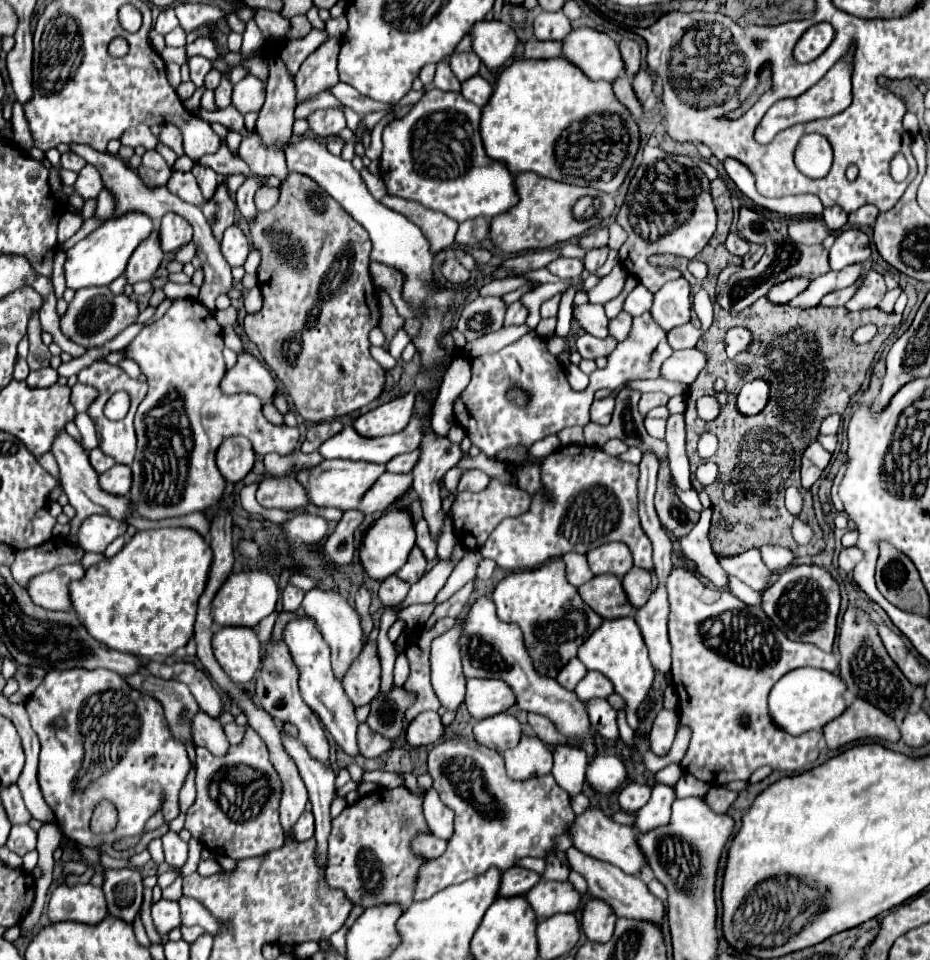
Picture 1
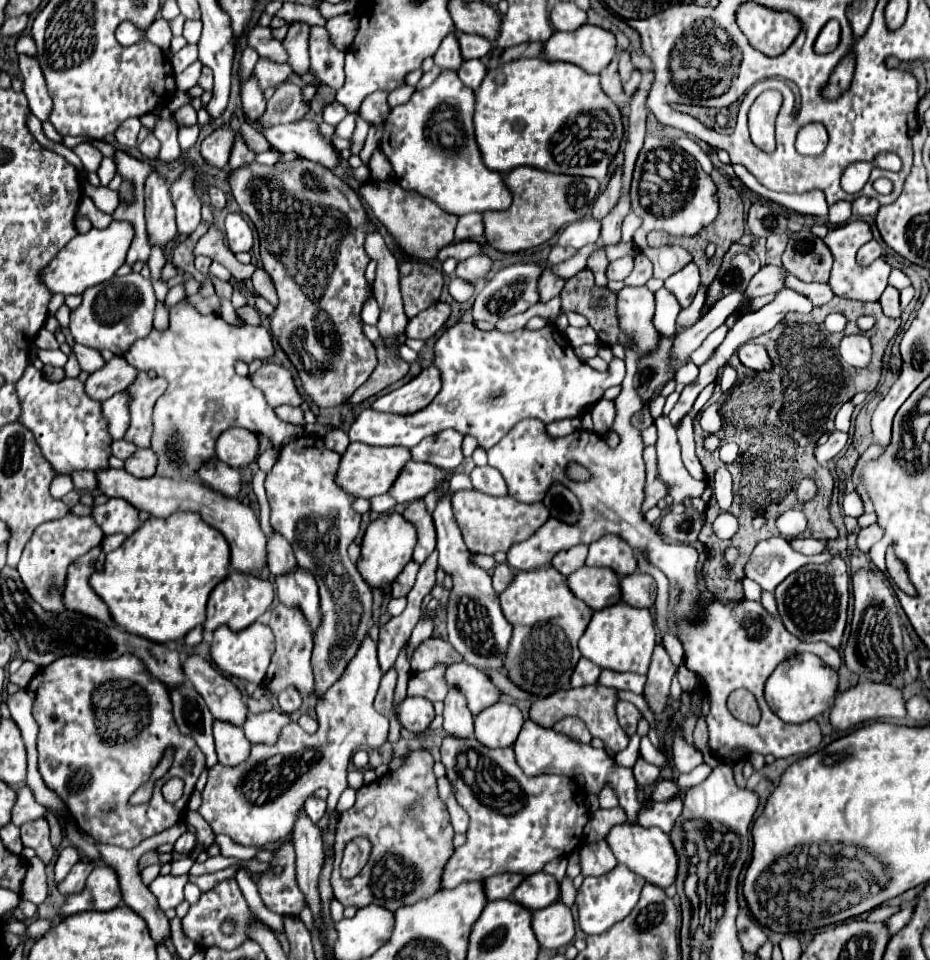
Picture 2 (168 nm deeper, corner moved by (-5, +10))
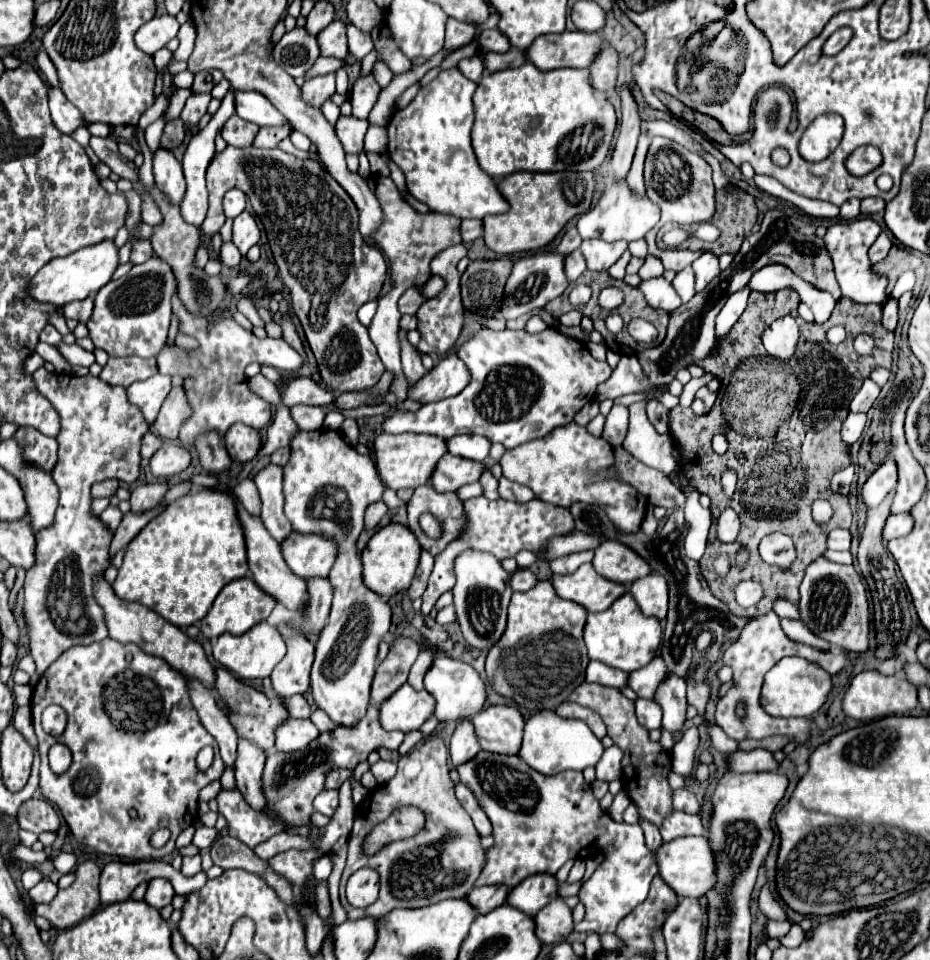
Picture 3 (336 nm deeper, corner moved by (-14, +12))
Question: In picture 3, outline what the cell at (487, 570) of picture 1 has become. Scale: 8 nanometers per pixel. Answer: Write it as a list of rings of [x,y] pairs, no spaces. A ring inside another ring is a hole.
[[[518,568],[510,574],[510,588],[512,590],[530,590],[536,584],[536,576],[528,568]]]

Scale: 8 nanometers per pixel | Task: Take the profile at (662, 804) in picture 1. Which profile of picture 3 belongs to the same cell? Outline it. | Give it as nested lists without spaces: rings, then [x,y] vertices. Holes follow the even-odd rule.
[[[674,810],[660,826],[660,834],[664,840],[674,840],[678,836],[700,836],[704,834],[704,826],[698,816]]]

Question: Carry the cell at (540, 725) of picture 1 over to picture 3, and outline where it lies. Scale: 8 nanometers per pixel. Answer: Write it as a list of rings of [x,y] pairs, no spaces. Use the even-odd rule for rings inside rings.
[[[580,684],[572,696],[566,702],[576,702],[580,706],[588,706],[590,710],[598,712],[608,728],[608,736],[614,740],[616,746],[622,748],[624,760],[622,760],[622,784],[632,798],[632,802],[638,806],[640,818],[650,820],[652,824],[660,826],[662,820],[672,812],[672,788],[668,786],[668,772],[672,768],[670,756],[660,746],[660,742],[650,742],[648,730],[642,728],[634,716],[634,702],[624,696],[622,690],[602,684]],[[658,764],[658,770],[652,770]]]

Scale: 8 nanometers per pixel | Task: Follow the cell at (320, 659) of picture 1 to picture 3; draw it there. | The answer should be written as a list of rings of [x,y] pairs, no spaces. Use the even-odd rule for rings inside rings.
[[[292,532],[286,542],[282,542],[282,554],[290,570],[308,580],[314,576],[328,576],[334,558],[336,546],[324,536],[302,536]]]

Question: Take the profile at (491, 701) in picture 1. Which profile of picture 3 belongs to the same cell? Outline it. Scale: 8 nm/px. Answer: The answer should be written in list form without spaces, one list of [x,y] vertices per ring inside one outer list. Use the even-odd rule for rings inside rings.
[[[436,656],[434,664],[426,672],[424,688],[436,698],[434,716],[442,722],[468,718],[468,716],[478,714],[484,708],[486,698],[488,698],[488,690],[486,690],[484,680],[470,664],[466,664],[462,660],[454,660],[454,658],[444,658],[444,656]]]

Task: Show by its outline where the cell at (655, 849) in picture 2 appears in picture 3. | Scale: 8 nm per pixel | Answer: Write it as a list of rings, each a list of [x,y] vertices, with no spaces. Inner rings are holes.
[[[680,836],[670,842],[662,842],[662,846],[654,852],[656,866],[660,878],[678,894],[690,898],[702,898],[708,888],[714,884],[714,856],[708,848],[704,836]]]

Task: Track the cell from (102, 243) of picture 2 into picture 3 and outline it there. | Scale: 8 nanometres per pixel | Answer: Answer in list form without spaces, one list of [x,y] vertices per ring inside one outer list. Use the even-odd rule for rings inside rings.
[[[102,240],[100,244],[80,248],[80,252],[72,252],[64,258],[50,260],[30,282],[30,296],[38,302],[50,302],[56,308],[72,300],[84,300],[88,296],[96,296],[96,292],[112,280],[114,270],[118,268],[118,246],[114,240]]]

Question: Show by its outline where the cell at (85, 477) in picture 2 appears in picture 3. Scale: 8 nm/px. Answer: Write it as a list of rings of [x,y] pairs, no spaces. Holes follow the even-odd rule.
[[[104,480],[104,482],[96,482],[92,486],[92,496],[106,496],[106,498],[112,498],[118,490],[118,480]]]

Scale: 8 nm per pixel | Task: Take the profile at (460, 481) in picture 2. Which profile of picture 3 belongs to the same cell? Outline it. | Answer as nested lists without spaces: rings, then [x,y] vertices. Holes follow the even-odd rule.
[[[484,470],[484,476],[480,476],[478,482],[482,484],[482,488],[484,488],[484,496],[486,496],[486,498],[492,498],[492,500],[498,498],[498,490],[496,490],[498,480],[492,476],[490,470]]]

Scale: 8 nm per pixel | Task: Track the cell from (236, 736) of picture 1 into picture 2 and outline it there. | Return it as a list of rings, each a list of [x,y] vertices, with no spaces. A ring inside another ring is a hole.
[[[271,710],[265,714],[249,714],[247,722],[243,724],[243,732],[251,744],[273,746],[287,724],[291,724],[291,718],[281,710]]]

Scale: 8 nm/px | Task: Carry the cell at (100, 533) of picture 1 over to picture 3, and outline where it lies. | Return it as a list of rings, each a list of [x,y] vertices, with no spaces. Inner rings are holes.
[[[142,484],[134,488],[130,494],[130,512],[148,512],[156,508],[166,490],[166,484]]]

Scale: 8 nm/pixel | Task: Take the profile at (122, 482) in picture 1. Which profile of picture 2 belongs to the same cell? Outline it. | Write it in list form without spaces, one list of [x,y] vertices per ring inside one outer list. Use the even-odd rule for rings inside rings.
[[[139,448],[131,458],[125,460],[125,470],[137,478],[149,478],[157,472],[157,456],[153,450]]]

